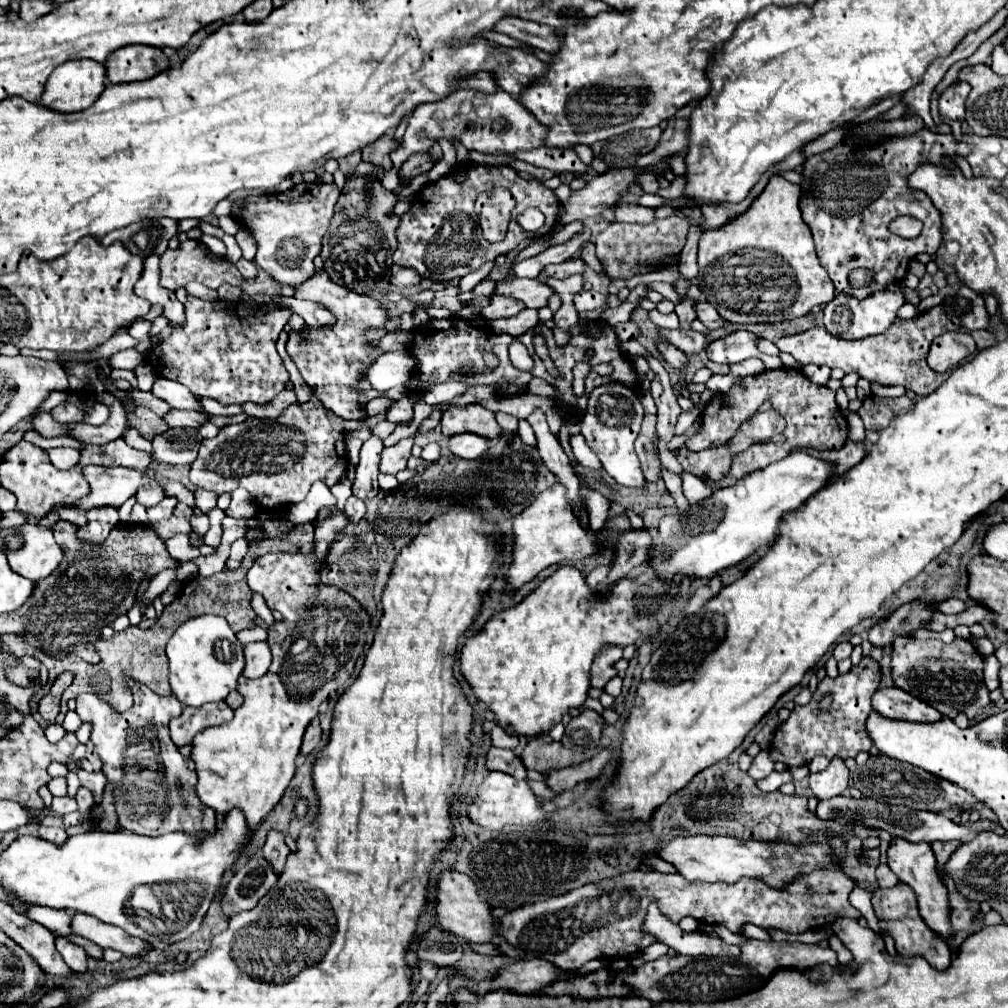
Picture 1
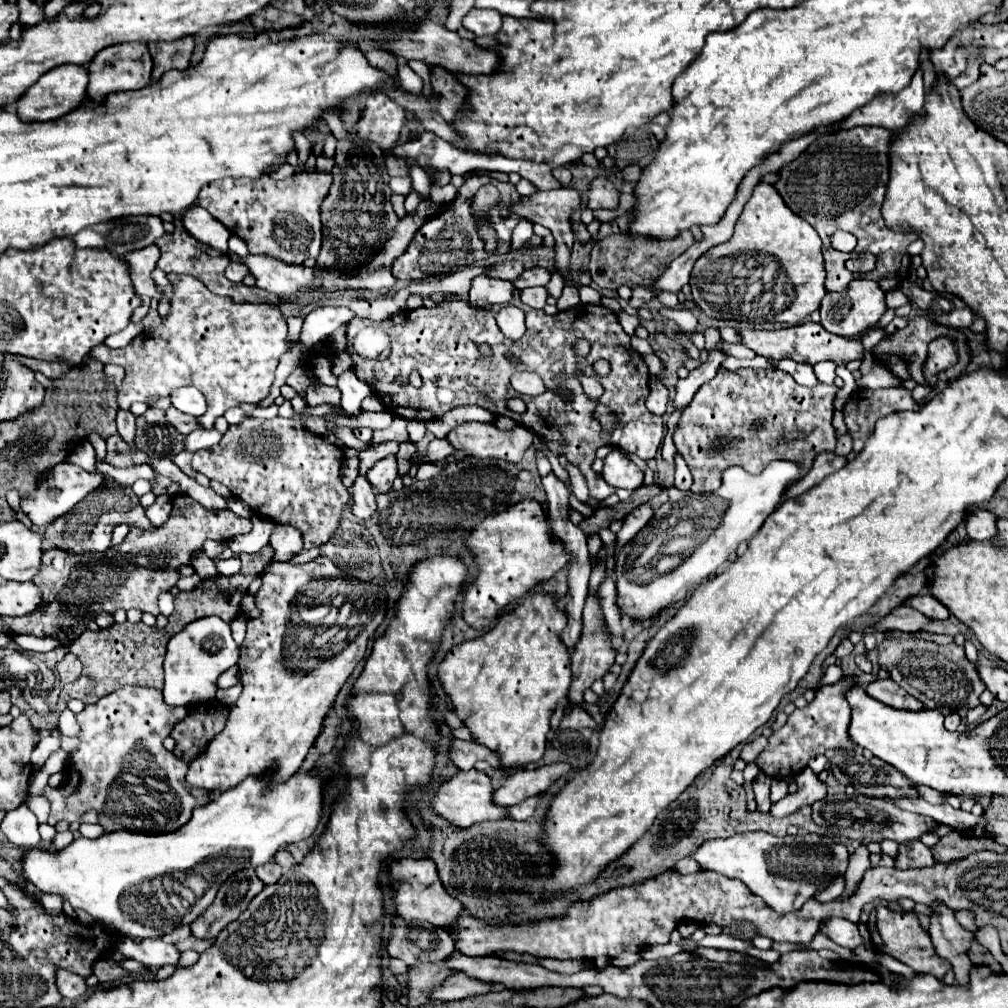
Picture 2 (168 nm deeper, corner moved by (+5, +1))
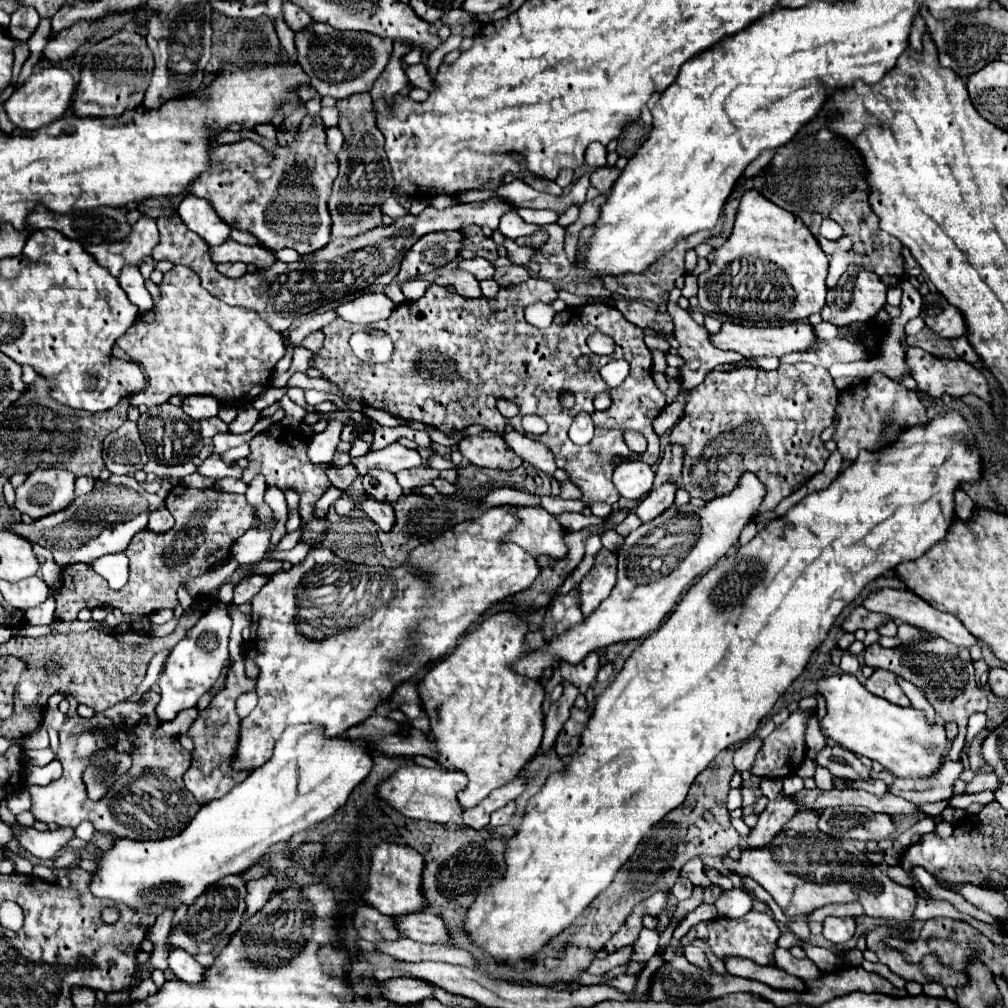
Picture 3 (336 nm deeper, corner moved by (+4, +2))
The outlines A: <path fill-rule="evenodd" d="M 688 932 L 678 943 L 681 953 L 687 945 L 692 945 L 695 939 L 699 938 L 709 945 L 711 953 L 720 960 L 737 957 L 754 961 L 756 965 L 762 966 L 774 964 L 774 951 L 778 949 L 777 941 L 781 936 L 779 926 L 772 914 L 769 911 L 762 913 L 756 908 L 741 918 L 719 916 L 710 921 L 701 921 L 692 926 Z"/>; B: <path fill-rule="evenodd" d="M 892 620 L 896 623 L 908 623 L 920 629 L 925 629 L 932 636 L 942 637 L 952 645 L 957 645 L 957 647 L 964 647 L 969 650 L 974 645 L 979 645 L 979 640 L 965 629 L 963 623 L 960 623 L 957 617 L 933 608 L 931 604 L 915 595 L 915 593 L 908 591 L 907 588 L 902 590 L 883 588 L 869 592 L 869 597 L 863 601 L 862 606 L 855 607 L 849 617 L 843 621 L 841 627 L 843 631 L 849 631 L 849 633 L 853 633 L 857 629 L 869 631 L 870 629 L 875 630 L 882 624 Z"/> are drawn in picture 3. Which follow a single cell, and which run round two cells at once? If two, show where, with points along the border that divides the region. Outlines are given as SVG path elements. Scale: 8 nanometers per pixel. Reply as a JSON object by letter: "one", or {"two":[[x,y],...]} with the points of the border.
{"A":"one","B":{"two":[[862,606],[874,612],[887,614],[892,619]]}}

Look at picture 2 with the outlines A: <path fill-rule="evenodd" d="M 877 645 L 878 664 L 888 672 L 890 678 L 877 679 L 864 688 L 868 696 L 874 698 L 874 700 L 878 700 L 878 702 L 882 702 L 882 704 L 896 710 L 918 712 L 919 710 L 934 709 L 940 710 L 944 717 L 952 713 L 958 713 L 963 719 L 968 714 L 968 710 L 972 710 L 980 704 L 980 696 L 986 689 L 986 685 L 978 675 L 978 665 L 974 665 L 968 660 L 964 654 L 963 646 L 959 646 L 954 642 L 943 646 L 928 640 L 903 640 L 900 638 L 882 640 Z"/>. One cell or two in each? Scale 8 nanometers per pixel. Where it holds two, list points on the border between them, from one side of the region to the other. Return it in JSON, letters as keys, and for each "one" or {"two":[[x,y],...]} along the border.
{"A":{"two":[[890,678],[913,695],[925,708]]}}

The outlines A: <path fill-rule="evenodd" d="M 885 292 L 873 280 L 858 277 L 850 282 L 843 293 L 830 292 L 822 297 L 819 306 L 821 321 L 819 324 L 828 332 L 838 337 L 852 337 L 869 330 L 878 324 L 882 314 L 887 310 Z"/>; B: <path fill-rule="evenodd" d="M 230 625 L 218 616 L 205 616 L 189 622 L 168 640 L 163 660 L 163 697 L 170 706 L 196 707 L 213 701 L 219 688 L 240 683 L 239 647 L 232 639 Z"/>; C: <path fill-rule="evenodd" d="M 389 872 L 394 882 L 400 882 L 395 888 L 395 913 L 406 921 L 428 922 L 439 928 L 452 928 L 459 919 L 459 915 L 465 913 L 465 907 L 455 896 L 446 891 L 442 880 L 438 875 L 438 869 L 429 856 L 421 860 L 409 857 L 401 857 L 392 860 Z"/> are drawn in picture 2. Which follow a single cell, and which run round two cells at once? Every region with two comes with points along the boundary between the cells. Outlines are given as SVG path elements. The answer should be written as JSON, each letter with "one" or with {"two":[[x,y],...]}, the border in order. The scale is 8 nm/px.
{"A":"one","B":{"two":[[236,665],[231,665],[219,677],[216,682],[219,687]]},"C":"one"}

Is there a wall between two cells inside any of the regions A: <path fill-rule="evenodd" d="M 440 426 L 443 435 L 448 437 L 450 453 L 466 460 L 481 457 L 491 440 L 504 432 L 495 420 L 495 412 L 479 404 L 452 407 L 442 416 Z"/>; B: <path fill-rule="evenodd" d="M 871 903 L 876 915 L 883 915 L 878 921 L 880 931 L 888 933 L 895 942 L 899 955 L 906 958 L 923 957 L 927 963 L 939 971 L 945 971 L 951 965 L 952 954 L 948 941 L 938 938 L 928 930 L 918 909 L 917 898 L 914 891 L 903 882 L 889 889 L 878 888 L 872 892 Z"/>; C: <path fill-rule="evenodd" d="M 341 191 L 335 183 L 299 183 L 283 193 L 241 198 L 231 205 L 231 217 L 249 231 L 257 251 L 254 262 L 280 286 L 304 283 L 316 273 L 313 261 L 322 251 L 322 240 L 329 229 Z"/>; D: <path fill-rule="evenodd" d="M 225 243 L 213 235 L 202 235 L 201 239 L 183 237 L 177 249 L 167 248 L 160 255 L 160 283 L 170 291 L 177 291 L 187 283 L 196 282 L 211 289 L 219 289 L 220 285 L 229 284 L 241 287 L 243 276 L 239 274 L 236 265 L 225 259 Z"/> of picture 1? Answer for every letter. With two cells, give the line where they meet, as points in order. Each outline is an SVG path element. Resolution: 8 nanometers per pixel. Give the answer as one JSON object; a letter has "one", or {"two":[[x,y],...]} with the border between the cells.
{"A":{"two":[[448,438],[453,434],[471,432],[490,440]]},"B":"one","C":"one","D":{"two":[[200,240],[216,254],[223,256]]}}

